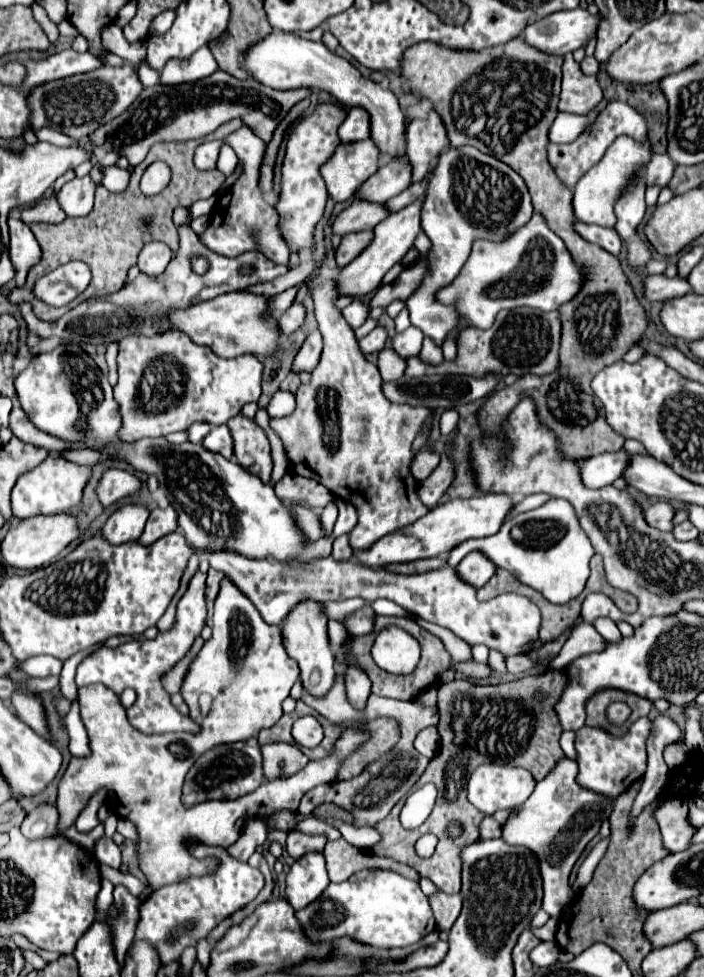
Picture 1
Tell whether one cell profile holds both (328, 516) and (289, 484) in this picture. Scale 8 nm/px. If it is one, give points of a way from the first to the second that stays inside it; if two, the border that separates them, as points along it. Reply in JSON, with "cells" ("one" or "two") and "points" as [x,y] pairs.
{"cells":"two","points":[[319,512],[321,512],[321,510],[324,509],[324,507],[326,507],[326,505],[328,505],[330,501],[333,501],[335,496]]}

